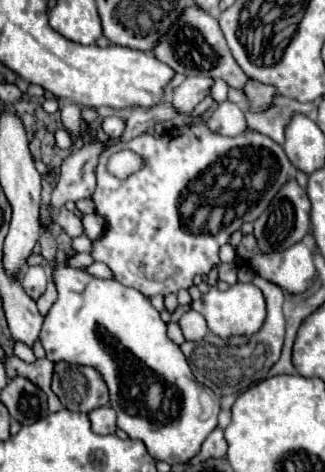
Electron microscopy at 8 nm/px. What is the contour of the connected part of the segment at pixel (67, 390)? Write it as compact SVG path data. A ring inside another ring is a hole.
M56 362L52 392L60 398L64 408L74 412L90 414L94 408L108 404L108 388L104 380L88 366Z

